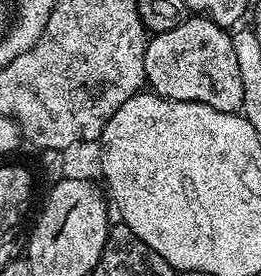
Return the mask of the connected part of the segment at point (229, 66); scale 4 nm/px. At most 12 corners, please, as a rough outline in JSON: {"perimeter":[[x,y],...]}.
{"perimeter":[[188,16],[147,41],[158,97],[239,113],[231,33]]}

